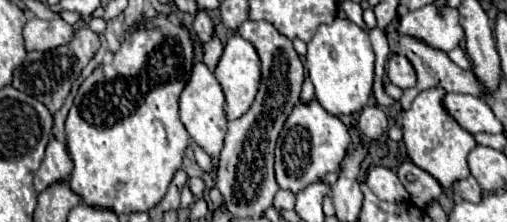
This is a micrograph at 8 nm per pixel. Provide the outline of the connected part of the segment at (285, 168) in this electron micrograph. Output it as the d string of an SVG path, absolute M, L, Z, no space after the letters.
M316 100L310 104L296 104L288 116L278 144L276 144L276 182L280 188L298 194L308 184L320 182L328 172L336 172L350 148L352 140L348 128L332 114L328 114Z

